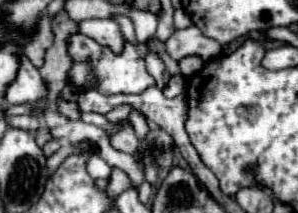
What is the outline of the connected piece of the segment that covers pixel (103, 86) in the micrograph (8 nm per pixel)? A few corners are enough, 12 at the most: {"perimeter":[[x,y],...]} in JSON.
{"perimeter":[[82,33],[66,39],[72,63],[90,65],[102,95],[142,93],[156,85],[146,43],[124,51]]}

